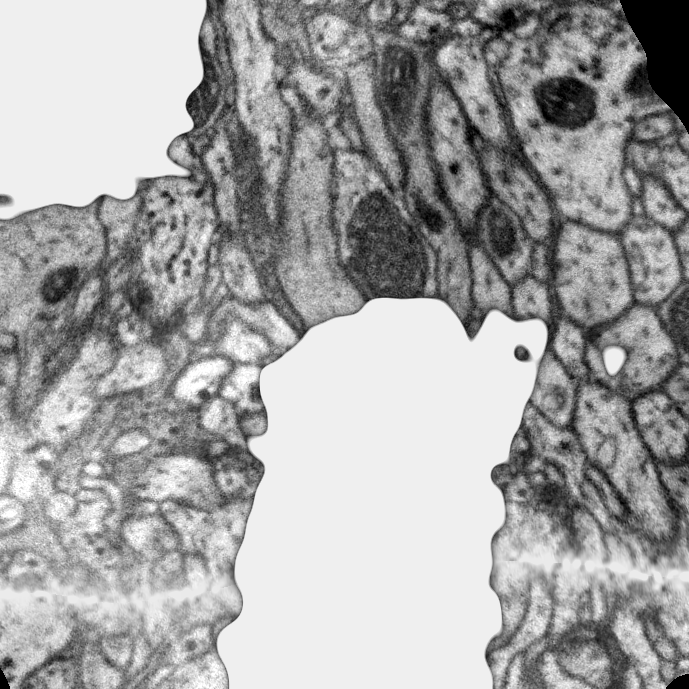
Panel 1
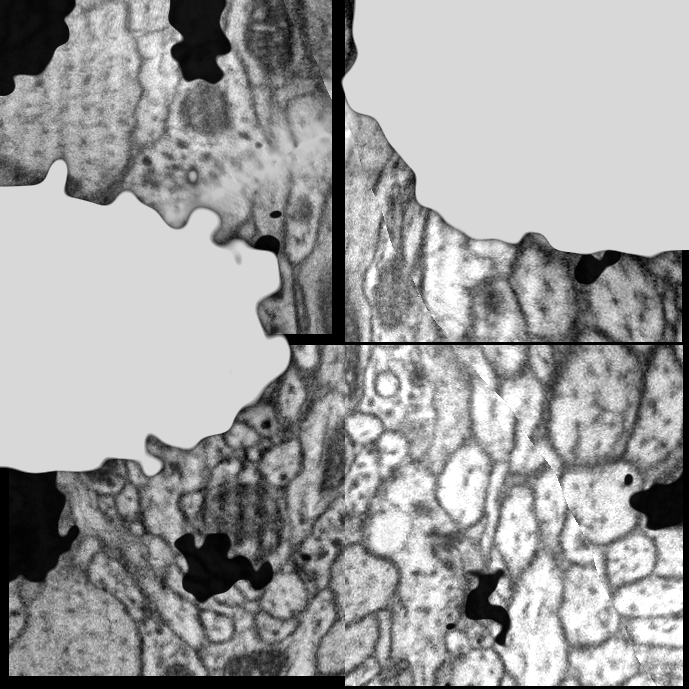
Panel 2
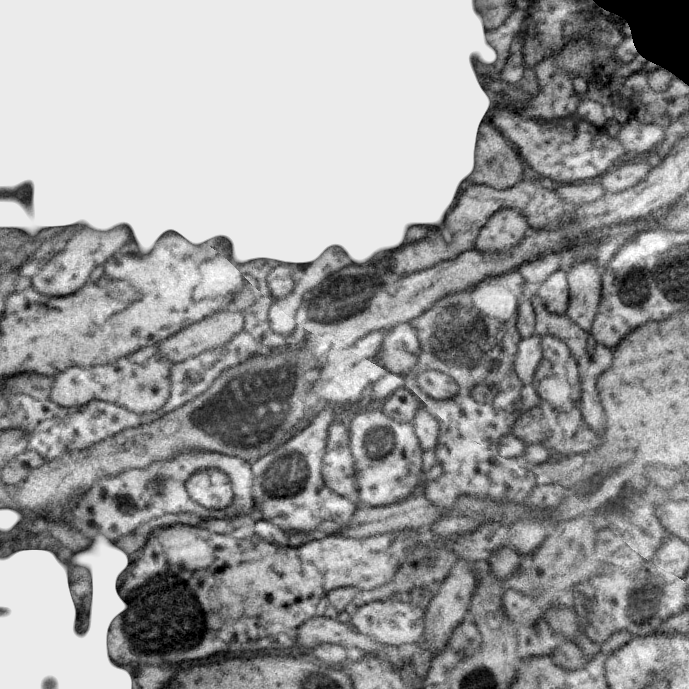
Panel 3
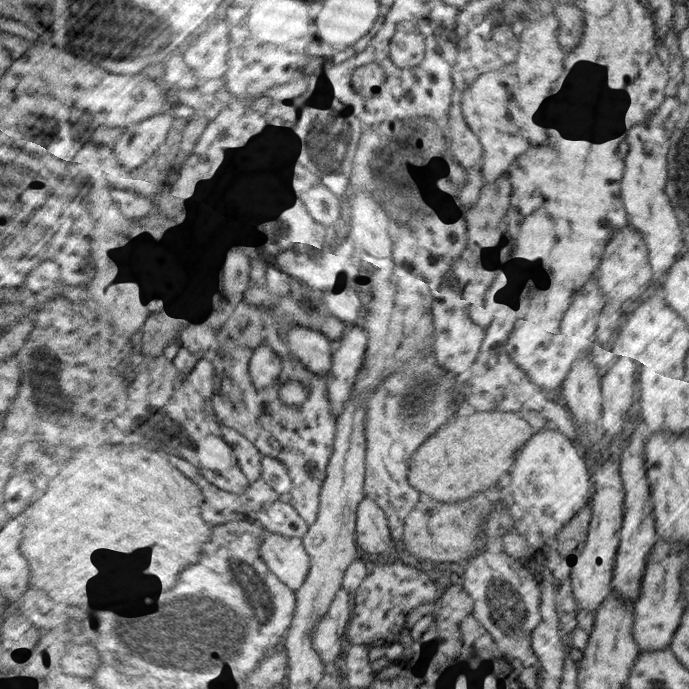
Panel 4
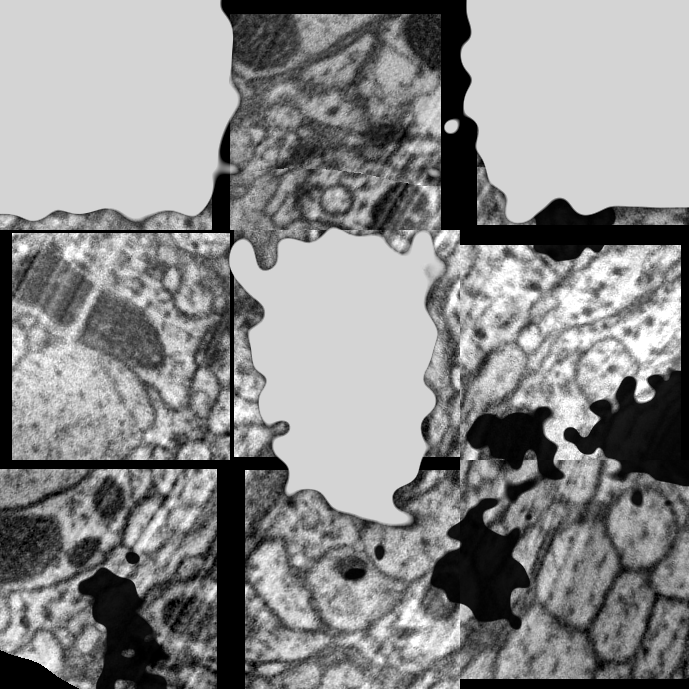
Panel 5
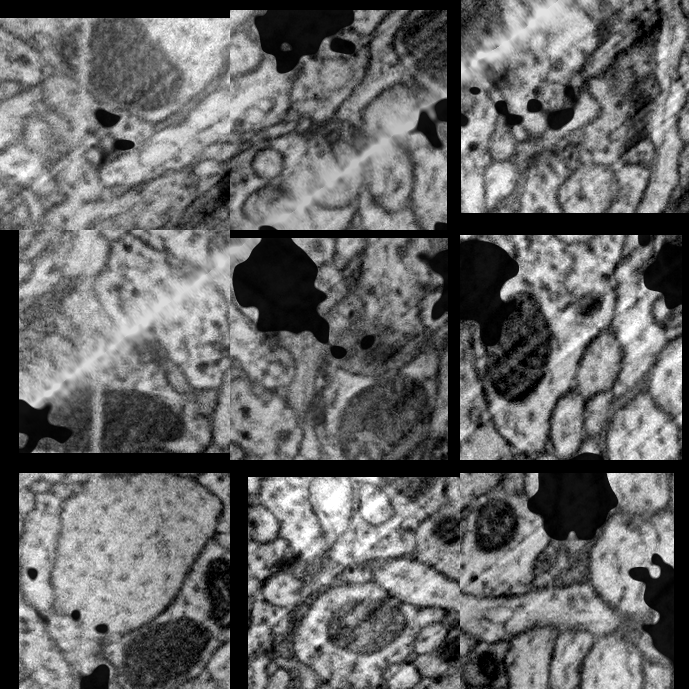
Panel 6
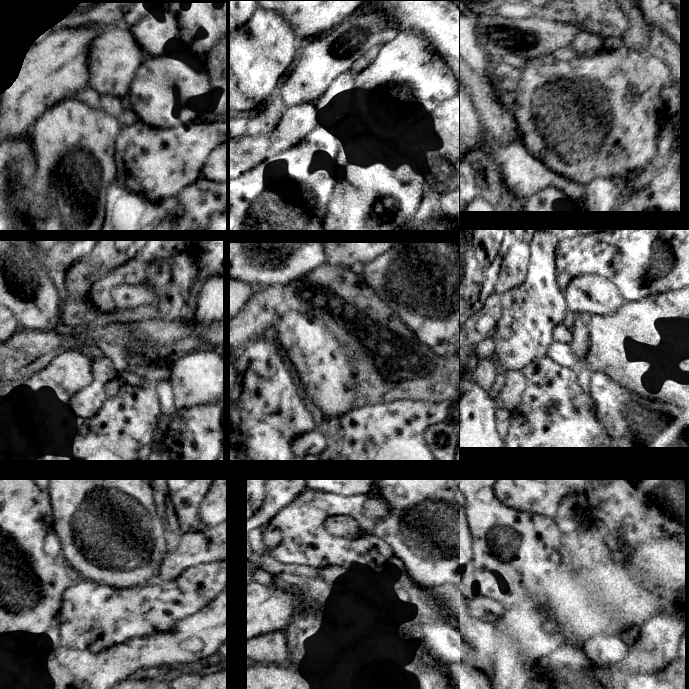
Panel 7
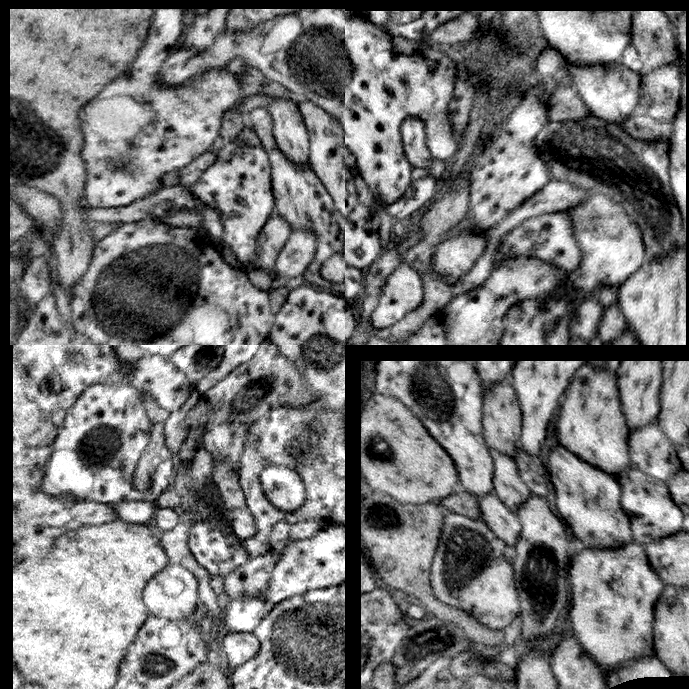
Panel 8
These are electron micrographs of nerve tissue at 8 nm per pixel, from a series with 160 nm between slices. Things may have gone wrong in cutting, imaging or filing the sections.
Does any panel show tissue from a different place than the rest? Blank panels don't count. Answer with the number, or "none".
none

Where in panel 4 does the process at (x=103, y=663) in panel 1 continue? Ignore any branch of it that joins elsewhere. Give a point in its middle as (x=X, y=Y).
(x=3, y=378)

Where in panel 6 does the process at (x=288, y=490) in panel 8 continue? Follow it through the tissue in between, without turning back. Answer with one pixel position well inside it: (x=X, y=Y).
(x=376, y=508)

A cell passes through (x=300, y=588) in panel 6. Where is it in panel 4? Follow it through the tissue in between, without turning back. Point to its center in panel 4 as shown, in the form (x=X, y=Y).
(x=288, y=557)

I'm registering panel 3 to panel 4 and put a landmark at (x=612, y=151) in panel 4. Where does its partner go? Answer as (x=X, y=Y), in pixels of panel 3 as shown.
(x=102, y=284)

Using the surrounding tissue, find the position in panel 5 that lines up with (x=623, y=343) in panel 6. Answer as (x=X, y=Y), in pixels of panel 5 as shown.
(x=589, y=481)

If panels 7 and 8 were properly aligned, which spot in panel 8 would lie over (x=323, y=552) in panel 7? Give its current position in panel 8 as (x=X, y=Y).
(x=207, y=186)

